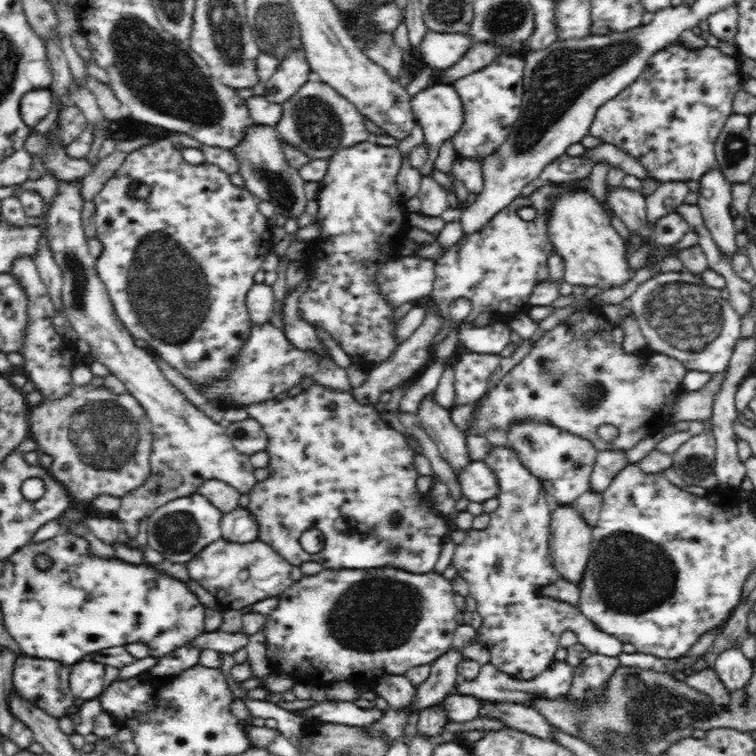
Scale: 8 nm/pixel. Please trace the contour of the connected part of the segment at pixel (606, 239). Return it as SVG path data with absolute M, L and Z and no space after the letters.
M576 192L576 196L564 196L556 204L556 216L548 224L550 245L562 257L565 266L564 279L576 286L622 287L635 278L632 266L628 264L628 252L624 238L610 223L611 215L590 192Z

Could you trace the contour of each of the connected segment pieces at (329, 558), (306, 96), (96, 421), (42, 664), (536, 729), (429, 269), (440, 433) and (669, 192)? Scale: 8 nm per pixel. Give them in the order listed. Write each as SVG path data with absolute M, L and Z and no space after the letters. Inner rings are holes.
M312 384L308 386L302 394L294 396L294 398L285 398L285 400L264 400L260 402L250 402L248 405L240 406L230 394L222 394L222 403L227 407L241 408L245 410L252 419L256 419L263 427L267 435L268 443L265 452L270 455L268 463L269 477L257 483L254 490L249 492L249 502L247 510L254 515L256 519L259 538L266 544L270 545L277 553L280 553L290 564L300 566L304 562L316 561L322 565L322 568L329 569L367 569L367 568L384 568L394 567L404 571L413 573L427 573L434 571L434 565L438 562L441 546L448 536L448 520L444 516L438 516L435 508L428 500L424 500L426 496L422 496L416 488L416 480L418 480L418 471L414 467L414 456L418 453L417 449L410 448L410 444L404 440L404 436L400 432L396 432L394 428L390 428L382 416L374 410L372 405L359 404L347 390L331 389L331 386ZM400 514L400 524L392 524L392 516ZM316 528L322 532L324 536L324 546L322 550L315 554L309 554L300 545L300 536L306 530Z
M308 81L281 105L282 116L275 129L286 143L299 148L310 160L327 159L337 149L373 140L373 134L364 127L362 113L335 88L322 81Z
M91 383L86 386L75 386L64 397L58 400L44 400L42 404L30 408L27 414L30 422L30 434L38 442L38 452L52 456L48 472L60 481L72 502L82 505L92 504L99 495L111 495L122 498L144 484L149 475L149 456L152 452L152 433L150 422L143 407L130 393L113 394L104 386L94 388Z
M21 654L13 664L13 689L26 700L59 719L66 716L65 710L73 704L74 695L70 690L69 673L71 665L44 657L31 657Z
M492 702L482 704L479 714L488 718L498 718L504 726L516 729L544 740L554 739L553 724L540 715L540 711L530 705L512 702L499 702L493 706Z
M398 256L386 263L378 272L382 293L395 304L396 309L404 302L420 303L430 296L437 260L417 256Z
M430 394L421 401L416 418L437 445L441 457L458 475L472 459L468 455L467 436L452 423L450 411L436 405Z
M663 182L647 196L646 217L655 223L659 218L674 213L678 206L685 204L689 189L686 182Z

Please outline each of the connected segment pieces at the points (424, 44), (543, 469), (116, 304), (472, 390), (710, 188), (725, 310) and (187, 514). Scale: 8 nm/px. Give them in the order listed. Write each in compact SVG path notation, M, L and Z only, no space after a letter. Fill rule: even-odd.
M429 31L421 40L418 56L435 72L454 66L473 45L470 35Z
M523 422L507 432L508 441L522 466L541 483L542 490L556 506L572 505L576 498L590 490L591 470L599 453L590 441L560 431L552 425Z
M151 140L147 145L133 149L125 157L125 162L113 177L107 179L102 190L93 198L97 239L102 243L102 251L96 259L96 272L108 291L115 313L121 323L134 338L142 338L147 346L167 363L196 385L208 387L213 383L230 377L238 359L238 350L247 343L251 331L251 318L246 306L246 294L254 284L254 274L260 270L264 258L273 250L271 227L268 219L258 211L260 200L246 187L234 185L229 174L214 164L203 163L192 166L182 157L181 149L174 147L173 140ZM147 184L151 193L146 199L137 198L134 192L139 186Z
M460 353L452 362L456 389L454 406L464 407L478 401L487 393L502 361L500 353Z
M720 168L709 171L698 180L700 188L697 190L698 202L704 224L712 235L713 242L726 259L739 252L736 242L737 230L730 215L732 205L731 182L722 175Z
M692 272L657 274L639 284L621 304L637 320L641 334L646 337L649 349L680 361L687 370L706 372L710 375L727 370L730 353L733 351L734 342L740 333L740 312L736 312L728 300L720 297L720 290L709 287L698 274Z
M199 492L176 497L156 508L146 519L147 544L160 552L164 559L185 565L201 548L222 537L222 518L223 513Z

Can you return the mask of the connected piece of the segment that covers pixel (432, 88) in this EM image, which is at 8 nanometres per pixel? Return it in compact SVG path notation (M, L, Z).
M431 83L411 97L411 109L415 122L418 122L423 129L424 144L428 149L428 162L418 170L422 176L431 175L440 146L446 140L450 140L462 128L464 120L462 99L460 99L459 93L456 92L456 89L452 85Z

